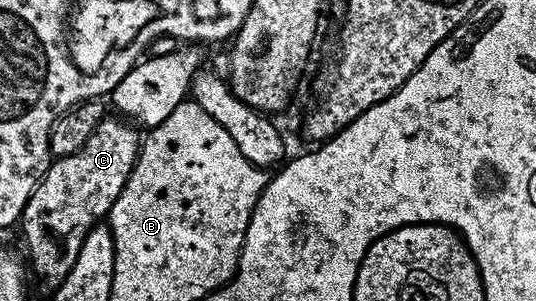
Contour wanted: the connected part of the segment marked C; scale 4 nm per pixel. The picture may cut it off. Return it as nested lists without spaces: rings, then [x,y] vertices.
[[[105,118],[99,122],[99,125],[92,130],[91,136],[84,142],[84,146],[74,154],[51,159],[50,169],[46,171],[36,190],[32,190],[24,206],[20,229],[22,228],[22,240],[26,243],[25,259],[28,264],[30,259],[35,274],[42,280],[61,282],[69,274],[76,262],[76,254],[80,254],[80,246],[84,246],[84,238],[99,222],[109,217],[116,198],[120,198],[120,190],[124,190],[132,174],[132,166],[138,157],[140,136],[133,132],[135,129],[125,119],[114,119],[118,120]]]

